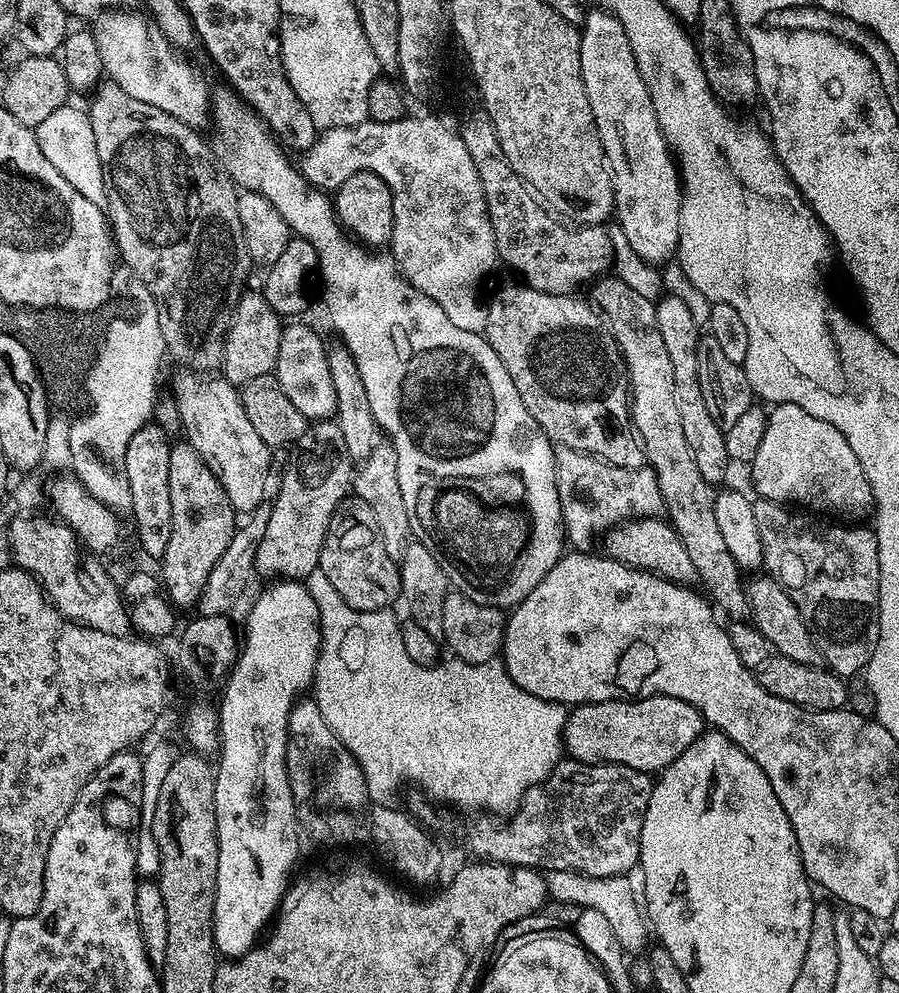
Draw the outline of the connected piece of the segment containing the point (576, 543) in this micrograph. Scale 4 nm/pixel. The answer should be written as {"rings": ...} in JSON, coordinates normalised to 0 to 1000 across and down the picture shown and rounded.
{"rings":[[[620,450],[618,493],[623,507],[625,536],[641,554],[654,554],[659,543],[669,541],[676,533],[695,524],[730,522],[739,516],[736,498],[732,493],[730,478],[725,472],[693,471],[666,463],[652,455]]]}

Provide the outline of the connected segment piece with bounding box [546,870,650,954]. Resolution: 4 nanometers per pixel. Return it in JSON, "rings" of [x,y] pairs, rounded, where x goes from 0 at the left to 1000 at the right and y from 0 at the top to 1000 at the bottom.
{"rings":[[[611,877],[607,882],[610,892],[610,902],[616,906],[642,910],[647,916],[660,914],[665,916],[665,920],[671,920],[674,928],[679,928],[679,937],[683,937],[683,945],[687,945],[690,954],[695,960],[715,960],[722,954],[723,935],[719,930],[717,919],[714,917],[713,907],[703,899],[700,887],[693,882],[675,882],[665,884],[664,882],[650,882],[646,878],[621,878]]]}

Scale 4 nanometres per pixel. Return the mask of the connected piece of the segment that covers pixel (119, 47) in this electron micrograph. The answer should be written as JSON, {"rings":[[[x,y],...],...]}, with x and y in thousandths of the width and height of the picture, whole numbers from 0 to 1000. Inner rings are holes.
{"rings":[[[117,10],[106,17],[100,31],[109,42],[109,54],[113,54],[113,66],[119,78],[132,89],[140,91],[147,99],[156,103],[167,103],[167,107],[176,107],[176,111],[185,111],[194,119],[198,119],[210,129],[221,130],[222,124],[234,117],[234,90],[227,77],[209,60],[199,56],[194,45],[179,34],[178,29],[164,15],[155,16],[151,12],[139,10]]]}

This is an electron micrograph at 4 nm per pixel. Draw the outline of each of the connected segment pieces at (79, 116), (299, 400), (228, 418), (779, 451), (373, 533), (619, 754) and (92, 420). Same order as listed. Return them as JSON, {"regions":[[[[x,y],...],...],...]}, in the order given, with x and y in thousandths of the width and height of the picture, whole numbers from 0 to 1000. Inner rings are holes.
{"regions":[[[[80,103],[70,105],[65,111],[52,116],[46,125],[40,126],[38,132],[42,139],[42,147],[47,147],[47,155],[51,155],[55,163],[60,163],[65,175],[69,175],[73,179],[73,183],[78,183],[78,187],[82,187],[82,191],[87,191],[87,195],[100,199],[100,203],[116,207],[120,204],[120,188],[113,175],[113,163],[109,163],[109,147],[105,139],[105,131],[100,127],[97,112],[92,108],[83,109],[82,105]]],[[[325,324],[325,326],[315,331],[311,335],[311,347],[309,348],[309,359],[307,361],[307,369],[305,378],[307,386],[310,387],[313,393],[318,397],[318,401],[323,401],[323,405],[327,405],[327,413],[331,413],[335,420],[341,421],[344,424],[355,425],[373,420],[374,417],[374,398],[372,397],[372,389],[367,385],[367,373],[365,372],[365,355],[362,346],[359,347],[352,334],[347,330],[341,330],[338,326],[329,326],[334,324]]],[[[200,373],[191,383],[189,401],[200,418],[204,442],[216,449],[229,469],[234,469],[259,514],[265,518],[280,516],[294,499],[294,486],[298,483],[299,449],[287,441],[283,429],[278,429],[278,421],[274,421],[274,413],[269,413],[264,388],[248,381],[230,383],[227,379],[230,378],[218,373]]],[[[864,407],[853,416],[854,424],[852,425],[852,437],[848,437],[848,446],[843,448],[843,455],[839,457],[839,461],[834,465],[836,471],[836,487],[841,490],[841,499],[848,504],[859,504],[862,508],[871,508],[873,510],[890,510],[885,508],[895,508],[895,513],[902,514],[908,518],[917,518],[912,516],[922,516],[922,521],[938,522],[943,526],[957,526],[961,519],[971,515],[970,494],[968,487],[963,481],[963,477],[959,473],[959,469],[954,465],[954,461],[950,461],[950,455],[945,453],[945,447],[941,445],[941,441],[928,429],[923,429],[923,425],[914,425],[914,421],[905,421],[901,417],[897,417],[897,413],[892,413],[892,409],[883,409],[882,407]]],[[[384,503],[369,520],[358,546],[355,571],[358,578],[376,594],[378,601],[394,614],[410,616],[432,612],[435,604],[445,600],[445,577],[437,561],[427,551],[426,543],[403,505]]],[[[714,701],[640,710],[631,718],[625,753],[646,769],[695,769],[711,777],[733,779],[784,736],[785,726],[772,711],[744,701]]],[[[143,281],[142,291],[133,298],[129,306],[129,315],[115,327],[113,341],[110,353],[106,358],[100,371],[97,372],[96,382],[91,391],[98,394],[98,415],[90,417],[86,423],[78,426],[78,464],[79,478],[96,489],[109,506],[113,506],[126,517],[146,513],[145,485],[140,481],[138,466],[140,465],[140,449],[145,449],[145,441],[155,433],[171,415],[171,398],[169,393],[174,389],[174,378],[178,375],[178,366],[185,363],[185,351],[180,340],[180,328],[176,328],[176,308],[171,304],[171,296],[157,282]]]]}

